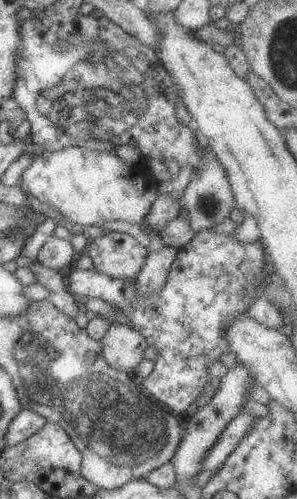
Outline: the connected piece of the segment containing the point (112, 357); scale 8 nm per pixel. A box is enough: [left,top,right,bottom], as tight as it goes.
[100,322,146,374]

